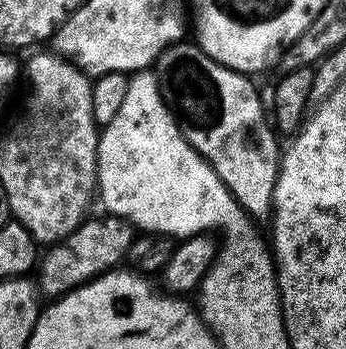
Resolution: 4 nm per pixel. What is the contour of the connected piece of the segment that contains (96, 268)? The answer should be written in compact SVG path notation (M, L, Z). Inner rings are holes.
M88 217L63 242L46 247L37 263L37 289L40 295L47 297L48 294L48 299L54 300L93 281L98 274L116 269L124 261L131 242L137 238L137 231L125 218L102 217Z

